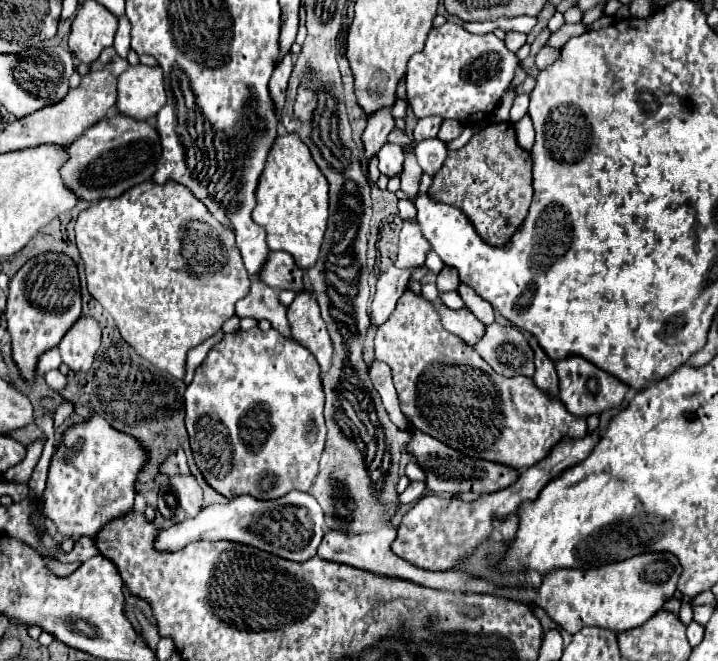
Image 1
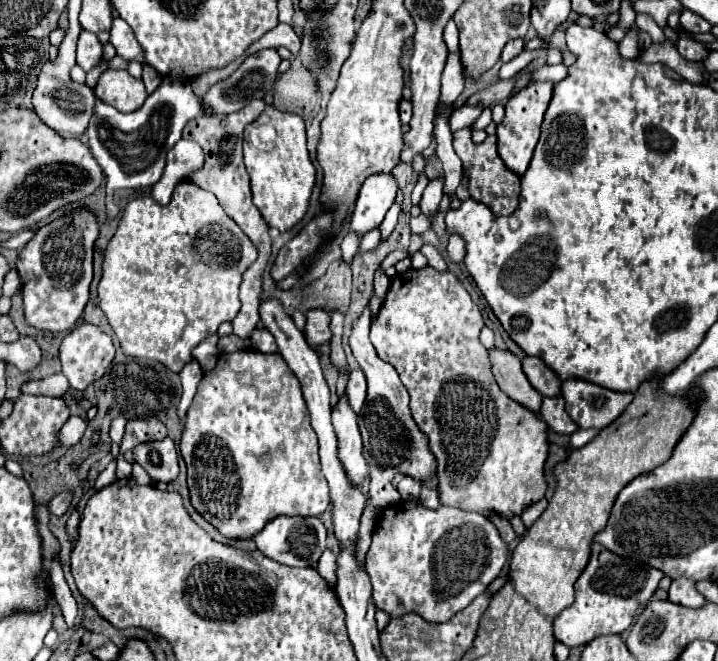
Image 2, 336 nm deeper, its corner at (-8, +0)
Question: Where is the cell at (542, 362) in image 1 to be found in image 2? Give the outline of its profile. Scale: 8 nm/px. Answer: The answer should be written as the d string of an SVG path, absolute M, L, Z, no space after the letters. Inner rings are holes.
M548 397L544 399L542 403L542 409L540 409L540 415L542 419L546 421L546 425L554 431L554 433L560 433L560 435L572 435L578 427L576 423L570 419L570 415L566 413L564 409L564 399L562 397Z

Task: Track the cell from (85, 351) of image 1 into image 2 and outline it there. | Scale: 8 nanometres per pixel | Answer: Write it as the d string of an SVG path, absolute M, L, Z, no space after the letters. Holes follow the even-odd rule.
M82 323L76 329L72 329L62 345L60 345L60 363L62 363L62 373L66 375L66 379L70 381L70 387L76 391L84 391L90 383L98 381L106 369L110 367L112 359L114 359L114 343L110 339L110 335L106 335L104 331L100 331L96 325L90 323Z

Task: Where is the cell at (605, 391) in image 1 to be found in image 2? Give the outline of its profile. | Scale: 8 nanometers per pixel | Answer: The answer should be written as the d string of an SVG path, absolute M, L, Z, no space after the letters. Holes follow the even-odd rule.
M582 379L562 383L566 411L580 429L604 429L632 403L634 393L618 393Z

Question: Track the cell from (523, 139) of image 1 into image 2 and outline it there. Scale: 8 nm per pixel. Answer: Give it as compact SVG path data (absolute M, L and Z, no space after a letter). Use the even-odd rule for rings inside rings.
M552 81L528 83L524 89L514 93L508 99L506 107L504 107L504 111L506 111L504 113L504 121L496 127L498 153L500 153L500 159L504 161L504 165L508 169L512 169L516 175L524 175L524 171L530 165L534 147L538 143L538 137L540 137L540 125L542 125L544 113L548 109L548 103L550 103L550 97L552 97L552 89L554 89Z

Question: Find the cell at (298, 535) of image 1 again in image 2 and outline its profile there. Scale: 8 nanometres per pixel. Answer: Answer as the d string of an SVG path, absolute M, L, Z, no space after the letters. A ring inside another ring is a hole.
M276 517L256 537L254 543L262 555L288 567L314 567L326 549L326 529L318 517Z

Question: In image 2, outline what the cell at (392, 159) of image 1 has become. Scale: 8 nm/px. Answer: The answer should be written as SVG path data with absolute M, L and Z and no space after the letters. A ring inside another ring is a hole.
M390 173L368 177L358 193L356 207L352 211L350 233L366 235L368 231L376 229L382 223L390 205L394 203L396 193L398 183Z

